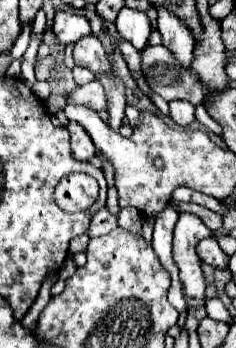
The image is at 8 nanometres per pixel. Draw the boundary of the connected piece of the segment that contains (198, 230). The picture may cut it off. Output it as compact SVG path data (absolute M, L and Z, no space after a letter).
M180 214L176 228L174 228L174 260L180 270L180 282L186 296L188 310L204 306L206 298L206 280L200 268L200 258L196 254L196 244L202 238L212 236L212 232L204 226L204 222L194 214Z

